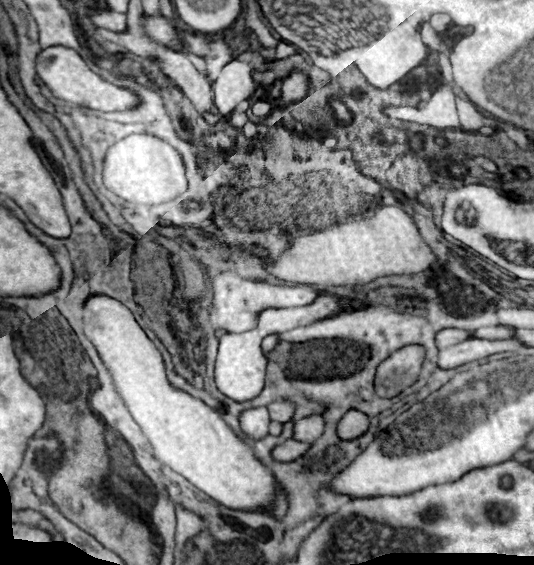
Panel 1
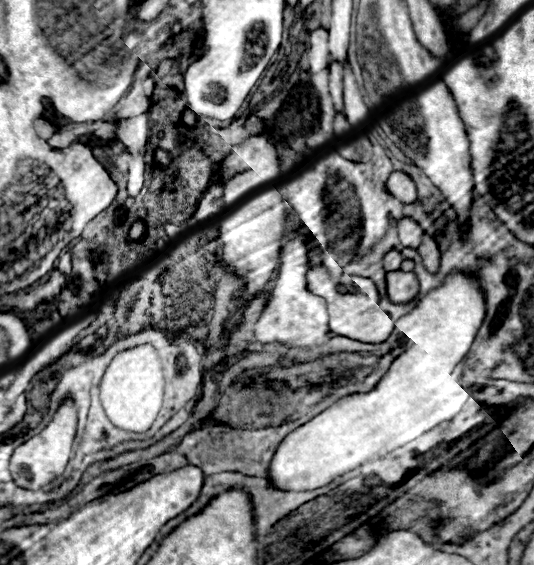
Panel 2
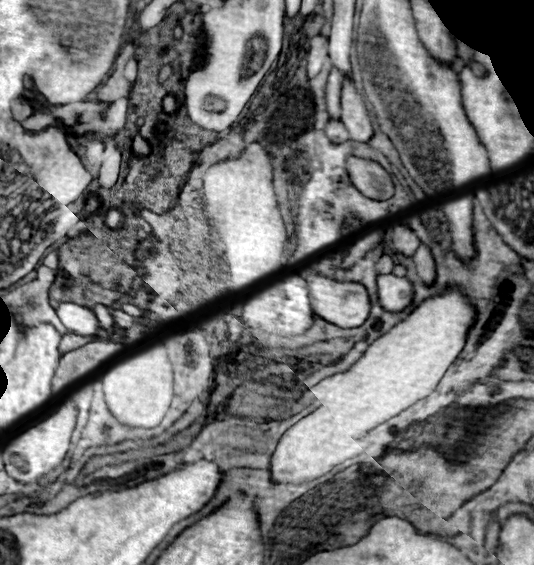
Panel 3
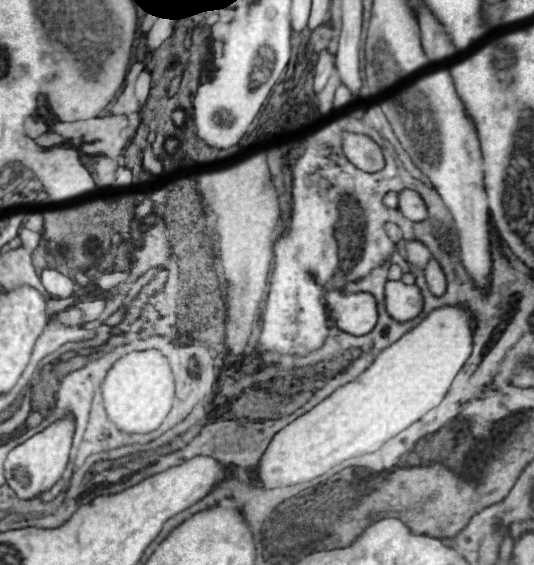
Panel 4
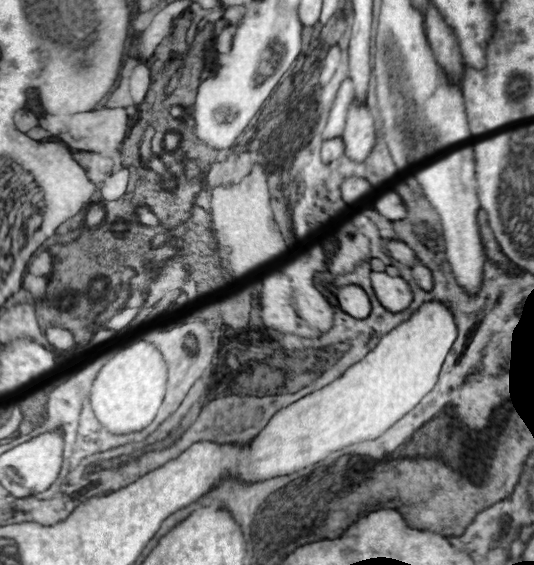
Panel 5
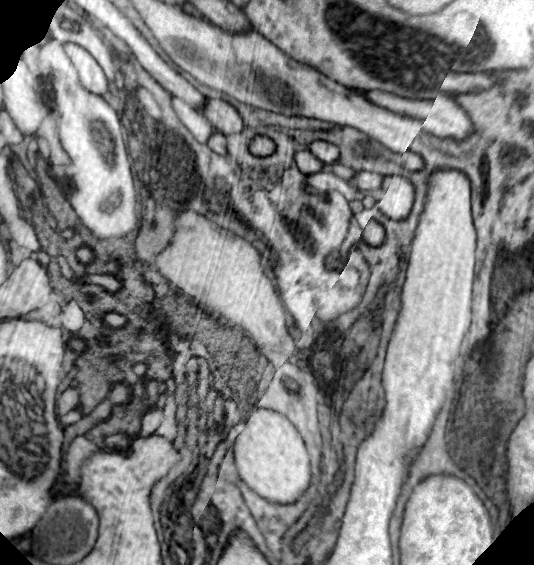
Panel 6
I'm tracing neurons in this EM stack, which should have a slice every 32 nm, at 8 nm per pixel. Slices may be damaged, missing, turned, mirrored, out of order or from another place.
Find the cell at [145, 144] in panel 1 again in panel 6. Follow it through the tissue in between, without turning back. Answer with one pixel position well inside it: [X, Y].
[271, 458]

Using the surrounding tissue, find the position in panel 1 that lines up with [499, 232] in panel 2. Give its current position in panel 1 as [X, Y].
[305, 521]

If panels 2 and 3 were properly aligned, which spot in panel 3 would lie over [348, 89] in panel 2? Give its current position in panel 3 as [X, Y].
[346, 88]

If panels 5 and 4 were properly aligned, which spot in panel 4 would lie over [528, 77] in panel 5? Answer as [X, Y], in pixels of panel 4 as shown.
[513, 49]

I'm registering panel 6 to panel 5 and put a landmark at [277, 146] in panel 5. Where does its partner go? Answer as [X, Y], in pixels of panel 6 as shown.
[174, 180]

